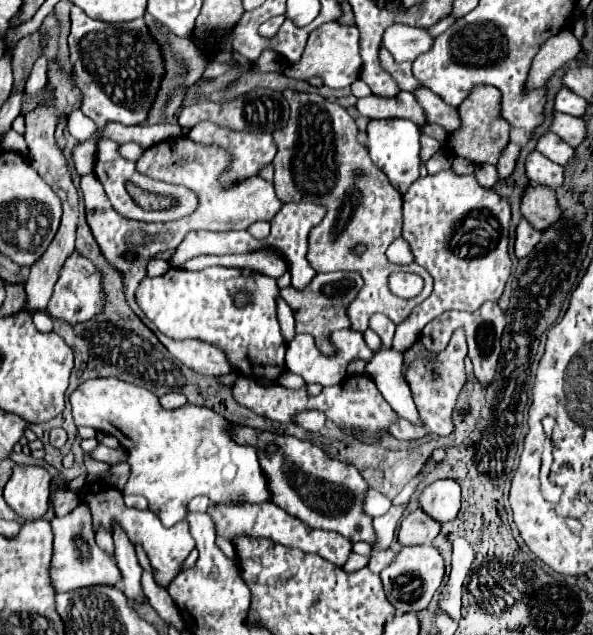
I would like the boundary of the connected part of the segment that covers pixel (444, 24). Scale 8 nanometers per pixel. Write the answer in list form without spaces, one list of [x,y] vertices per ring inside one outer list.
[[[448,16],[446,18],[441,19],[435,25],[427,28],[427,31],[432,37],[437,37],[443,32],[445,32],[453,23],[455,22],[455,18],[452,16]]]

